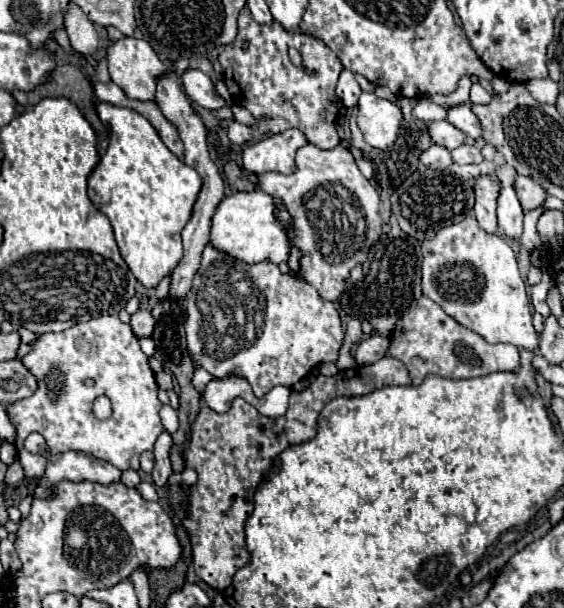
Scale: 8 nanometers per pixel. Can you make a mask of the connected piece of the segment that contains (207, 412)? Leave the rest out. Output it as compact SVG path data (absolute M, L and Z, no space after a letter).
M382 358L382 360L378 360L376 364L370 364L370 366L340 370L336 376L330 376L330 378L318 376L302 392L292 390L290 406L288 406L288 412L284 414L282 420L262 416L254 406L250 406L242 398L236 398L232 402L230 410L224 412L224 414L216 414L216 412L212 412L210 408L204 406L200 410L200 414L196 416L194 424L192 424L190 442L188 442L186 450L182 452L182 460L184 460L186 468L196 470L198 482L190 488L182 488L180 484L168 486L170 506L172 506L174 514L180 518L180 524L186 528L186 532L192 540L192 556L194 556L192 564L194 564L196 576L200 580L204 580L208 586L212 586L214 590L224 590L232 584L234 574L242 566L250 564L250 552L246 548L244 526L246 526L246 520L248 520L248 516L252 514L252 508L254 508L254 492L272 472L272 462L280 452L284 452L288 446L310 442L316 436L316 418L330 400L340 398L340 396L346 396L346 398L364 396L364 394L370 394L370 392L386 388L386 386L408 386L408 384L410 384L410 378L408 378L408 372L406 372L404 364L394 360L394 358Z

